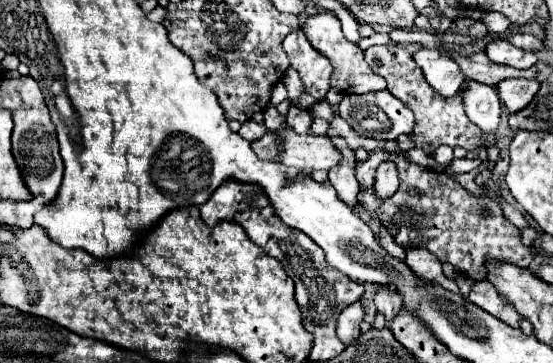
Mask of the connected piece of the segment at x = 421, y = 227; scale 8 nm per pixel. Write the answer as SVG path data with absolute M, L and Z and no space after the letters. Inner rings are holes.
M376 149L368 161L358 162L355 176L360 184L360 205L388 227L398 245L426 247L442 263L452 263L474 281L486 279L484 263L488 259L508 261L520 267L528 267L534 259L532 249L522 243L520 231L504 217L500 207L502 196L488 185L484 185L486 194L476 197L446 173L428 171L426 167L408 167L408 159L404 159L402 153L388 153L384 149ZM384 161L394 161L400 173L400 187L390 199L380 199L374 191L376 169ZM482 209L488 209L490 215L480 215Z

